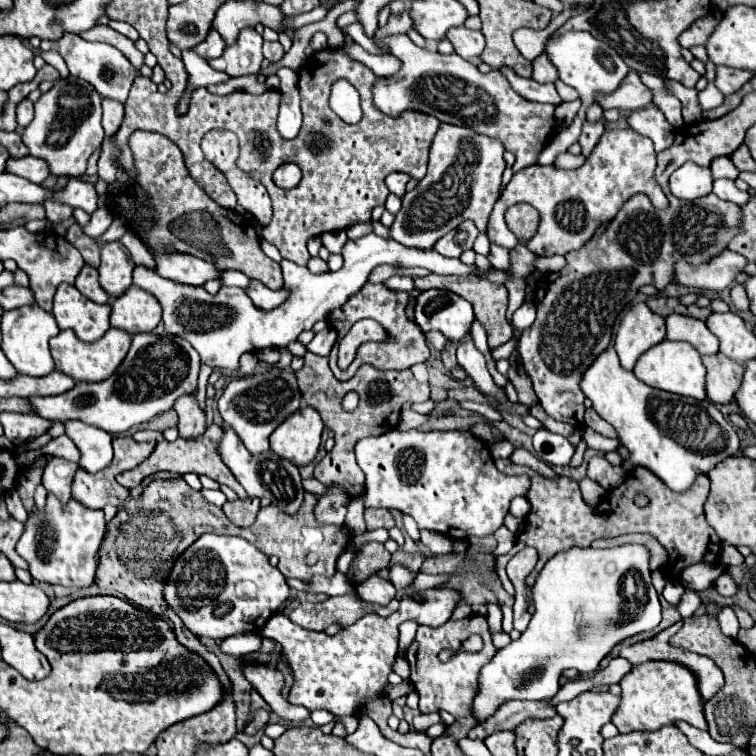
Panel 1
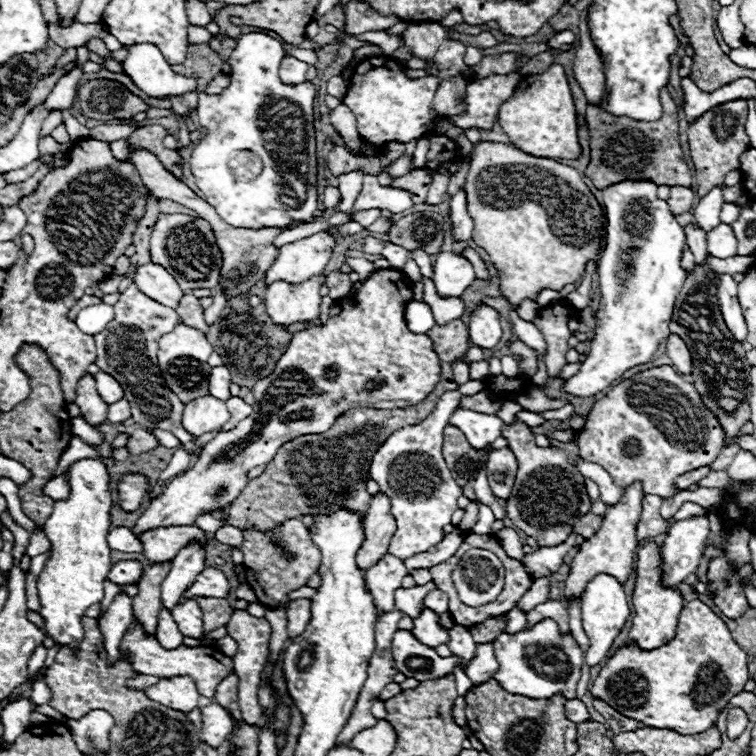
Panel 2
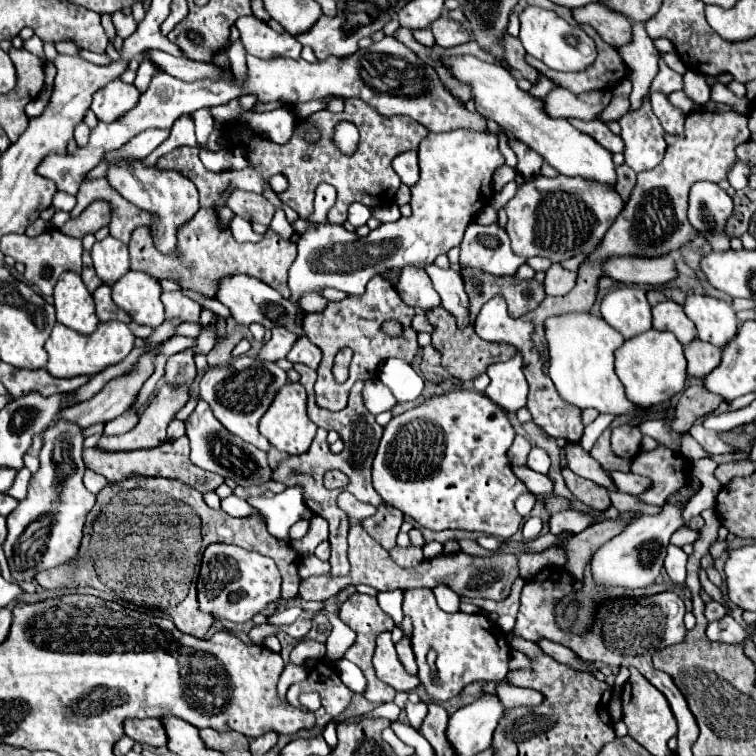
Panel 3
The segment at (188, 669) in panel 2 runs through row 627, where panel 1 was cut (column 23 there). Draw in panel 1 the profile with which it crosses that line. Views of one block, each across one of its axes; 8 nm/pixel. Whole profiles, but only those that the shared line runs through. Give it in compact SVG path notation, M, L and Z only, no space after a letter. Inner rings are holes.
M74 76L60 78L52 90L34 102L34 120L22 132L22 140L30 154L46 160L52 174L82 176L86 172L88 158L104 140L100 102L102 96L88 82L82 82Z

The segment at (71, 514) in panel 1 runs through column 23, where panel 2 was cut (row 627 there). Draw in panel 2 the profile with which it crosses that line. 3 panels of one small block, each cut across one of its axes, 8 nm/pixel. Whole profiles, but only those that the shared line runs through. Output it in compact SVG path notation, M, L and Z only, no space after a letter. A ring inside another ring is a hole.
M542 620L530 630L522 630L514 636L500 634L496 638L496 658L500 664L498 680L508 692L522 694L534 700L552 698L554 694L562 694L564 698L576 698L576 684L580 680L580 668L584 662L584 652L578 648L574 638L560 636L554 620Z

